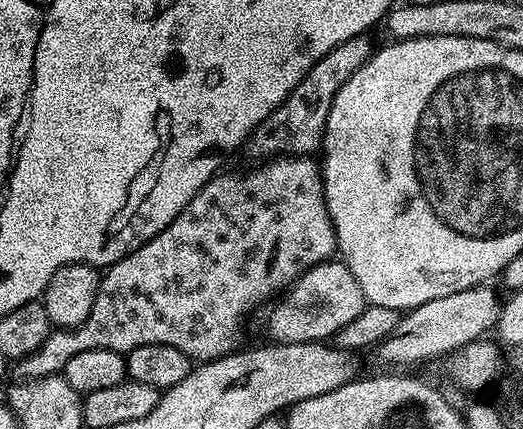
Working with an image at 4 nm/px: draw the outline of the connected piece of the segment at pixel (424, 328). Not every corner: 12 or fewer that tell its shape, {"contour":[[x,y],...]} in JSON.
{"contour":[[487,283],[403,312],[376,347],[386,365],[452,355],[495,328]]}

